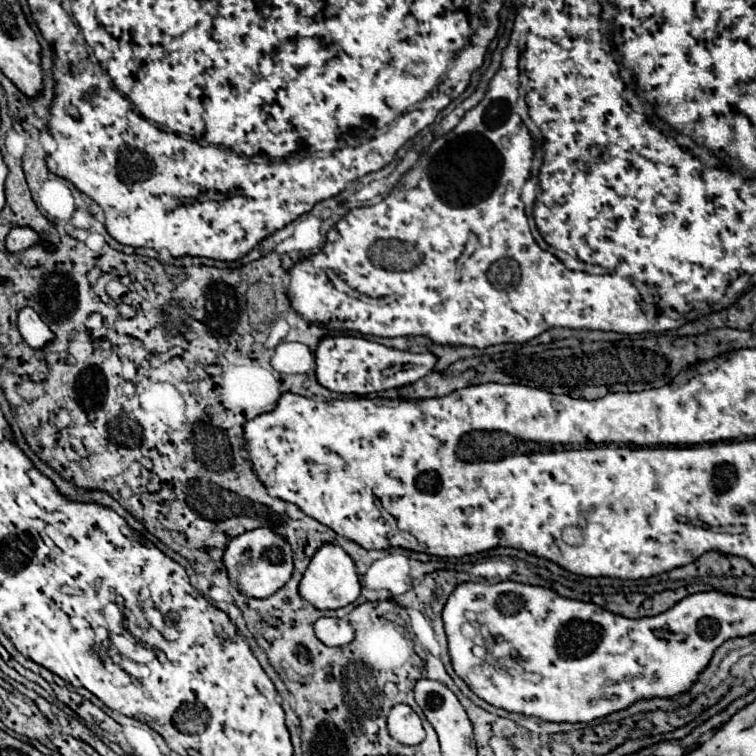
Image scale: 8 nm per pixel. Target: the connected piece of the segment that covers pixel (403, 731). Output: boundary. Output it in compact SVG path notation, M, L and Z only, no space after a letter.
M396 705L388 713L390 737L402 745L420 745L426 737L420 717L408 705Z

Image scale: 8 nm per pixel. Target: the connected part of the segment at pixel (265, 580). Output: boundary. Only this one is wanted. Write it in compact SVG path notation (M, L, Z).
M256 529L248 531L244 535L234 537L222 557L230 583L236 585L236 589L254 599L266 599L272 593L276 593L280 587L286 585L286 581L292 575L292 551L286 539L274 535L270 529Z

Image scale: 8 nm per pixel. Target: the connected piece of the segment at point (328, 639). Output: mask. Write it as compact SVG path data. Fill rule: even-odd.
M322 617L314 623L314 631L316 631L316 637L328 647L342 647L354 639L354 629L348 623L348 619Z

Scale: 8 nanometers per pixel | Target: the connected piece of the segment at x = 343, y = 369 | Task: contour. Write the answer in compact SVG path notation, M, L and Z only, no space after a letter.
M326 337L316 349L318 383L336 393L368 395L384 389L394 389L416 382L434 369L438 359L430 353L408 353L384 347L364 337Z

